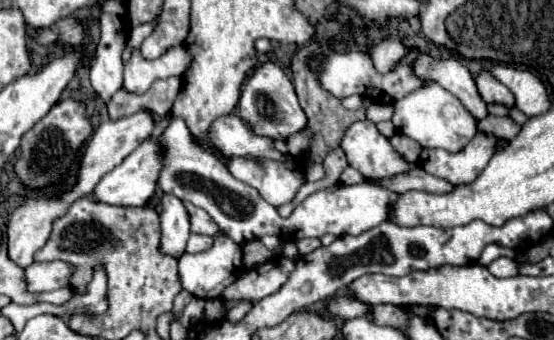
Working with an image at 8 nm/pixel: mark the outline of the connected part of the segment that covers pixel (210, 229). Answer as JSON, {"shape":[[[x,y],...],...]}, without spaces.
{"shape":[[[185,203],[185,207],[187,207],[189,217],[191,217],[191,231],[193,233],[211,235],[211,237],[215,237],[215,235],[221,233],[219,227],[217,227],[217,223],[213,223],[213,219],[203,209],[199,209],[199,207],[191,205],[191,203]]]}

